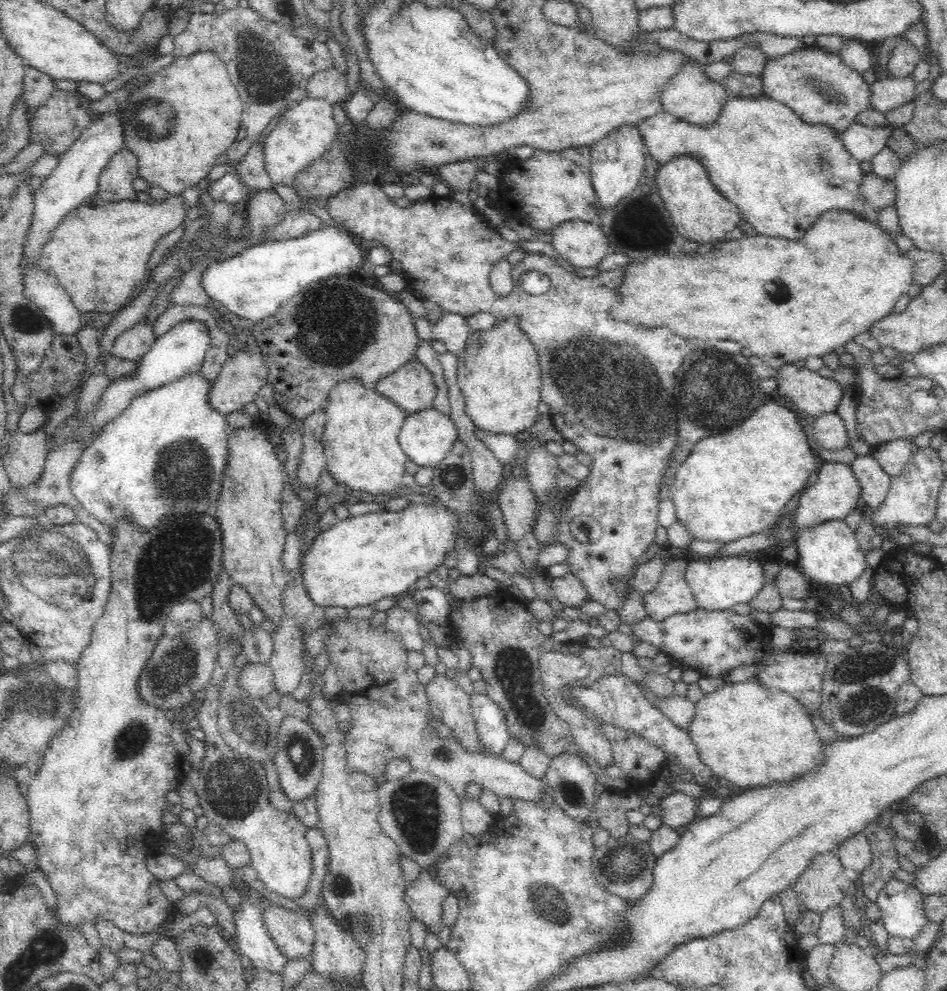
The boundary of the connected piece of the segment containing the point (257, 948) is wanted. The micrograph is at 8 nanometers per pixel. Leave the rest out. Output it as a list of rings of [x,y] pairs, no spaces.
[[[248,898],[233,912],[236,942],[240,953],[250,958],[256,969],[280,973],[287,958],[280,952],[267,930],[263,919],[263,906]]]

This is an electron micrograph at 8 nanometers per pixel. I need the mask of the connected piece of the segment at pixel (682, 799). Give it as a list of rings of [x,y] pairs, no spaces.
[[[674,791],[660,800],[661,824],[682,830],[697,817],[698,802],[691,796]]]

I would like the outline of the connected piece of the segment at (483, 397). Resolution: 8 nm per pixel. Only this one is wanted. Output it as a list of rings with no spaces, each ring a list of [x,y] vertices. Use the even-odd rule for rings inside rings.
[[[510,315],[502,320],[497,320],[492,328],[485,331],[474,331],[469,330],[466,339],[466,346],[464,350],[457,357],[457,375],[458,375],[458,385],[461,388],[462,395],[465,399],[465,406],[467,414],[470,416],[470,419],[474,422],[476,428],[492,433],[492,434],[508,434],[516,435],[523,431],[528,431],[536,422],[538,416],[538,406],[541,402],[541,374],[540,374],[540,365],[538,360],[538,351],[536,347],[532,345],[528,335],[520,329],[520,317],[518,315]]]

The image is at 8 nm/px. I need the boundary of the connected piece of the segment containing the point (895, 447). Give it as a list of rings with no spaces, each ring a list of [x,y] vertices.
[[[896,439],[875,446],[870,454],[880,464],[880,467],[893,477],[904,471],[914,451],[914,444],[908,439]]]

